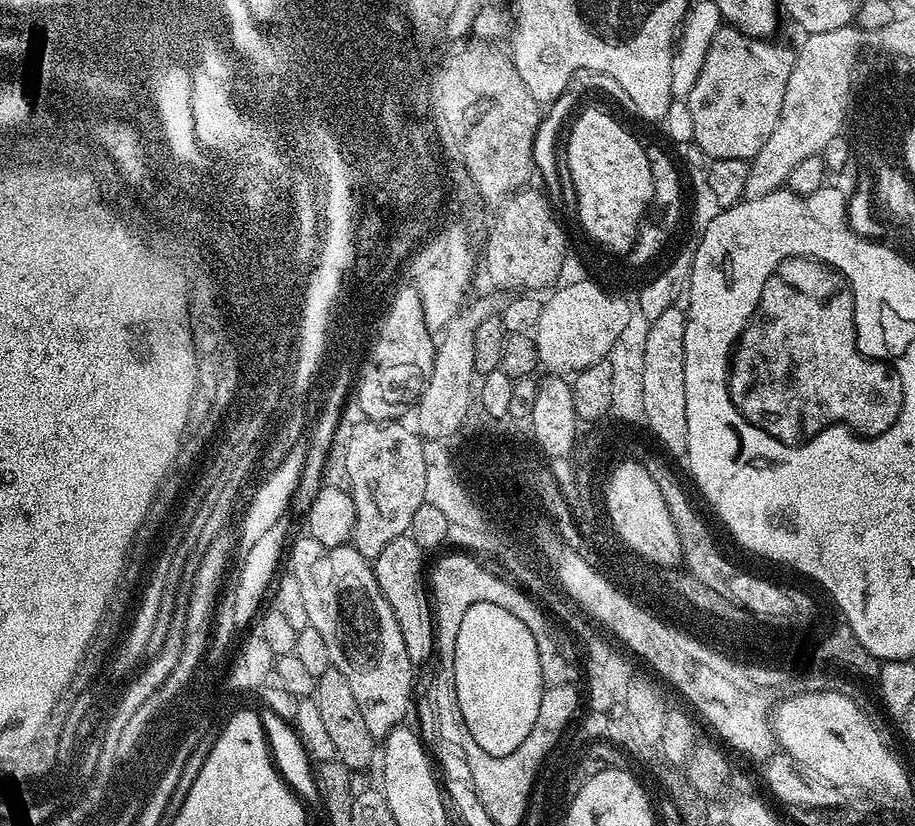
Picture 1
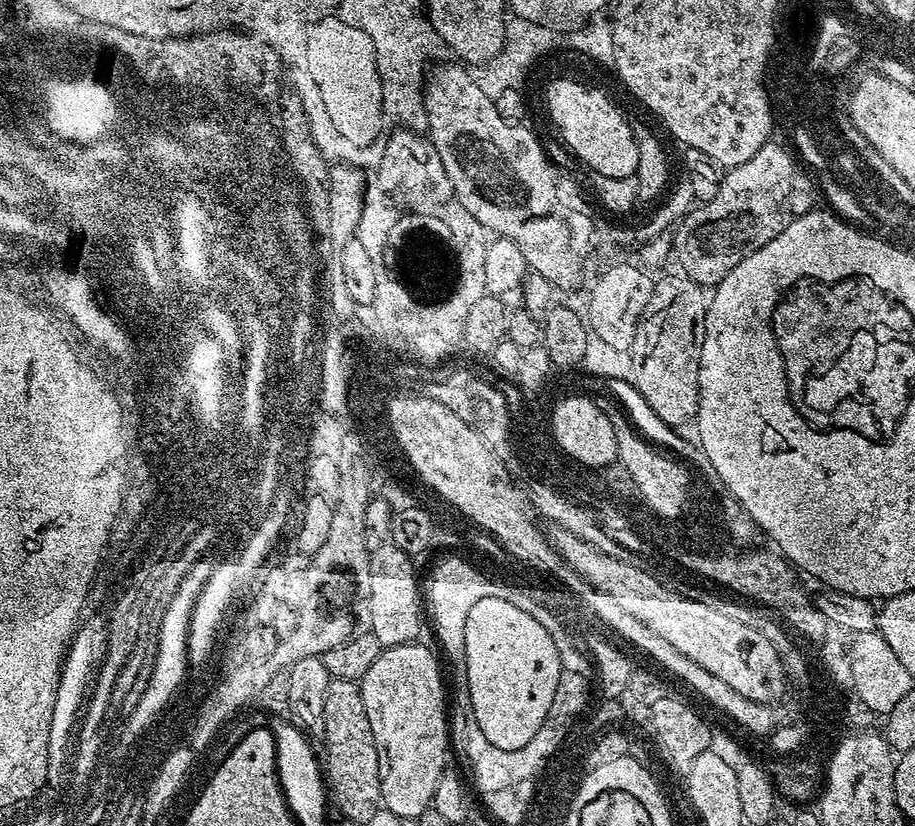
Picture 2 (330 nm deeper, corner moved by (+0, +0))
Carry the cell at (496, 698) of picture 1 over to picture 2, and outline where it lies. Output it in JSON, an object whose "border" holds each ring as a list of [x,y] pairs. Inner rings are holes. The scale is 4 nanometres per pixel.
{"border":[[[503,598],[474,602],[464,633],[472,718],[494,746],[502,750],[526,746],[547,718],[562,671],[554,642],[530,612]]]}

